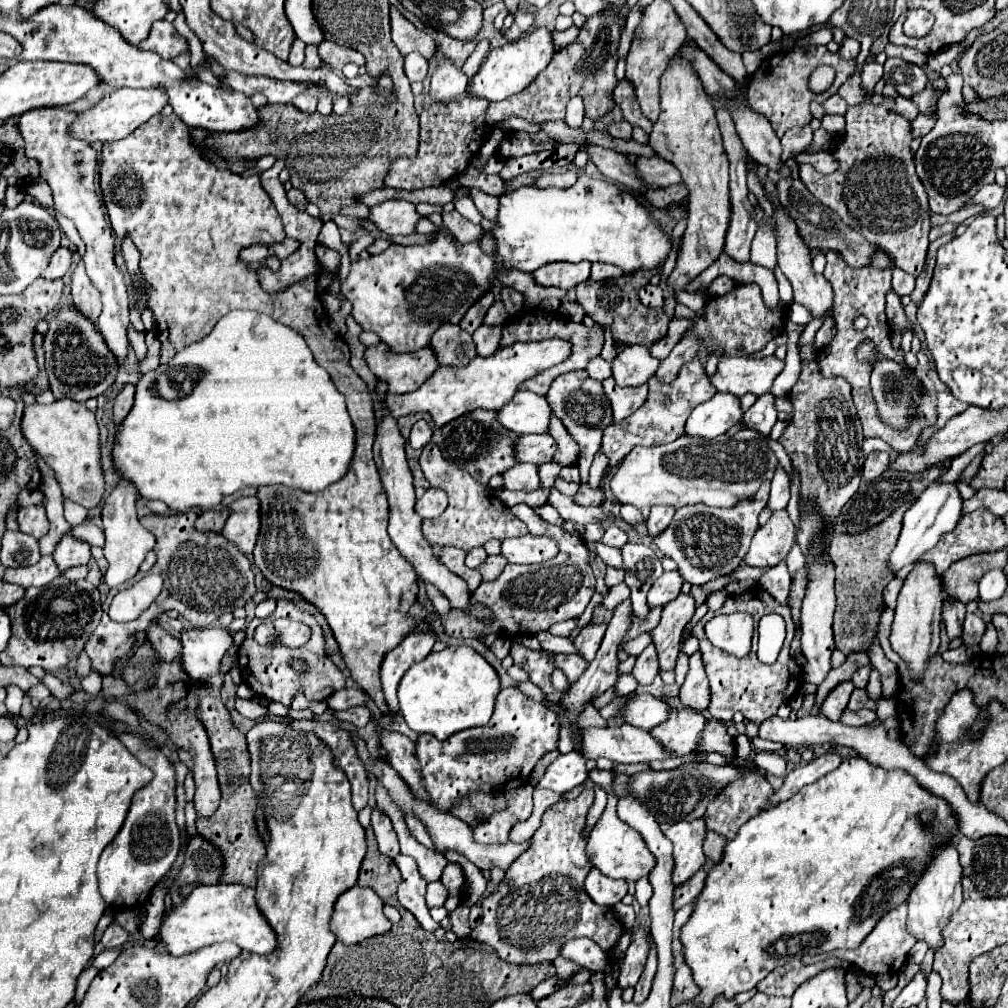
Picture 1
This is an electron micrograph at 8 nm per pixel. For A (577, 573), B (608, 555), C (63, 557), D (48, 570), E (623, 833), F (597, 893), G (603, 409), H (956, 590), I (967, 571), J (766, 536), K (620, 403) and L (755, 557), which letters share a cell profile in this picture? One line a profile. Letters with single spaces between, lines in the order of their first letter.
A
B
C
D
E
F
G
H I
J L
K

